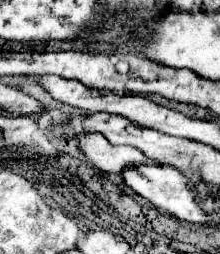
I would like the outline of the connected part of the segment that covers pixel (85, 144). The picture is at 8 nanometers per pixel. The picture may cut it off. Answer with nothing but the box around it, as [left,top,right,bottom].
[75,131,147,173]

